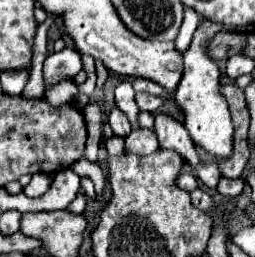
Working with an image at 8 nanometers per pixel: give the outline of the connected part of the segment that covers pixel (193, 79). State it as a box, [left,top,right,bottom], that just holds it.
[175,18,233,160]

